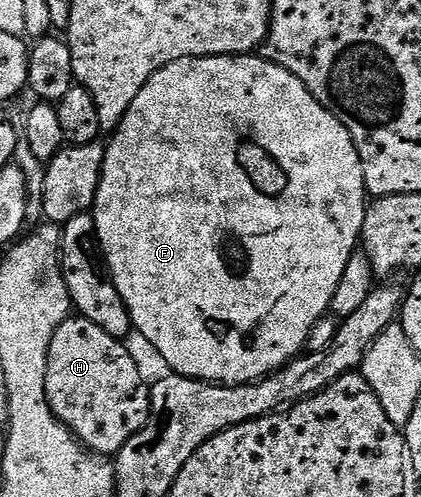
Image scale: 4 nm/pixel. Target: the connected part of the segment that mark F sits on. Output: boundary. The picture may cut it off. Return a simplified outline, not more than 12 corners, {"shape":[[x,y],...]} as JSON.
{"shape":[[262,55],[156,71],[92,208],[171,374],[303,352],[352,135]]}

